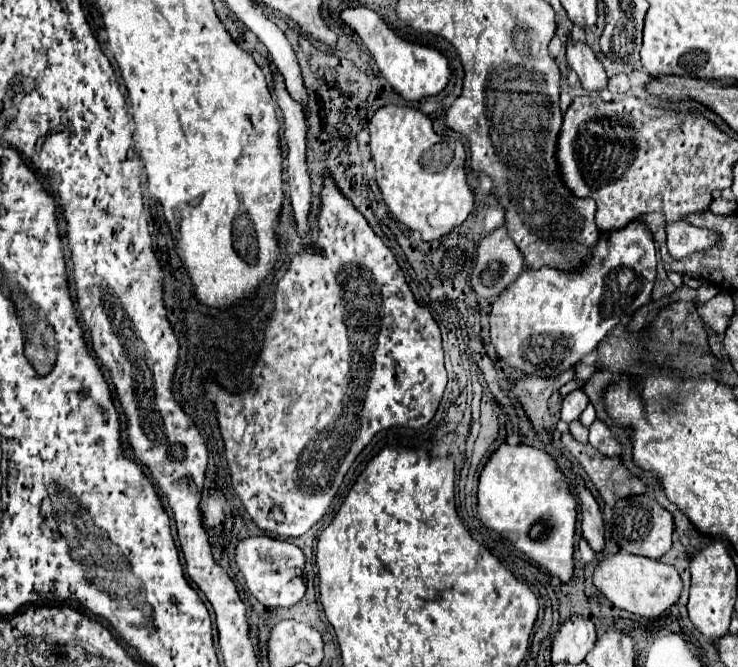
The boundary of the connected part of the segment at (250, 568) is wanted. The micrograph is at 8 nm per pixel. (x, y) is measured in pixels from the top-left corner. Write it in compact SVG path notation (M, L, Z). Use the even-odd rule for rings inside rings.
M271 537L243 539L237 545L237 567L241 569L249 591L265 607L293 607L305 595L305 557L303 551L289 541L279 541Z

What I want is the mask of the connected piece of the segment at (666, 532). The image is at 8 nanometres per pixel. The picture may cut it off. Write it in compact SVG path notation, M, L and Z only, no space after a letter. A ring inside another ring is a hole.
M631 495L619 499L613 509L611 521L611 537L619 545L623 553L633 553L649 559L661 559L671 549L671 533L673 533L673 517L665 511L653 497L649 495Z

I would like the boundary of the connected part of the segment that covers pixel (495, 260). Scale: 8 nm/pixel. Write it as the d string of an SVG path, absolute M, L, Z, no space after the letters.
M505 225L483 237L479 243L477 265L471 273L473 291L481 297L497 297L513 279L519 277L525 259L513 239L509 239Z

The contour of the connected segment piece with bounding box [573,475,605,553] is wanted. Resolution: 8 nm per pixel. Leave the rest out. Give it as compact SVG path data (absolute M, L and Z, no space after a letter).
M575 475L573 479L575 479L575 493L581 501L581 533L595 553L603 553L605 551L603 515L599 511L599 505L591 495L591 491L585 487L583 479L579 475Z

